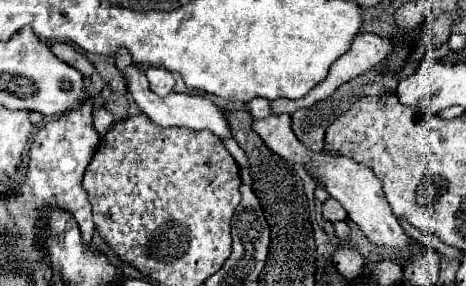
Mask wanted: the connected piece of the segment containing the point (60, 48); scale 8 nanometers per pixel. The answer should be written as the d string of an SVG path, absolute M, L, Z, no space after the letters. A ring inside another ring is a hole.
M54 43L54 45L50 47L50 51L52 51L60 61L64 61L64 63L68 63L70 67L78 69L84 77L90 77L90 75L94 73L94 65L92 65L82 53L78 53L70 43Z

